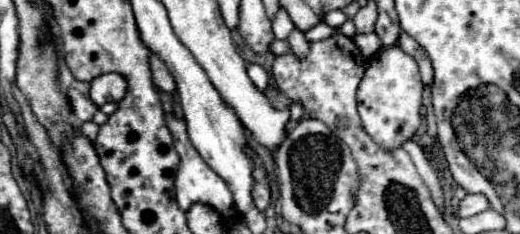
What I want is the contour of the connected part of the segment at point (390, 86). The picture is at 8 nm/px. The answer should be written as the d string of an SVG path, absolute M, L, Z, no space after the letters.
M380 48L364 72L358 86L358 114L364 132L382 150L390 152L408 142L420 126L420 106L422 106L424 84L420 80L418 64L402 48Z

